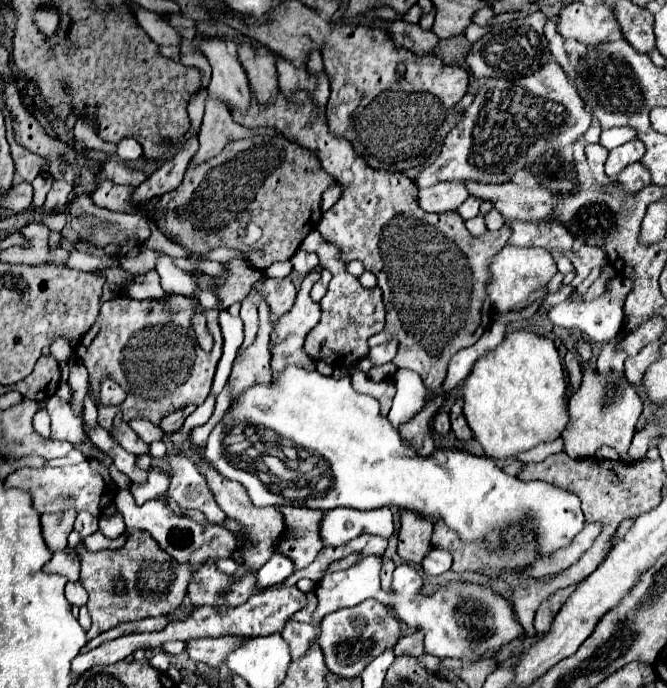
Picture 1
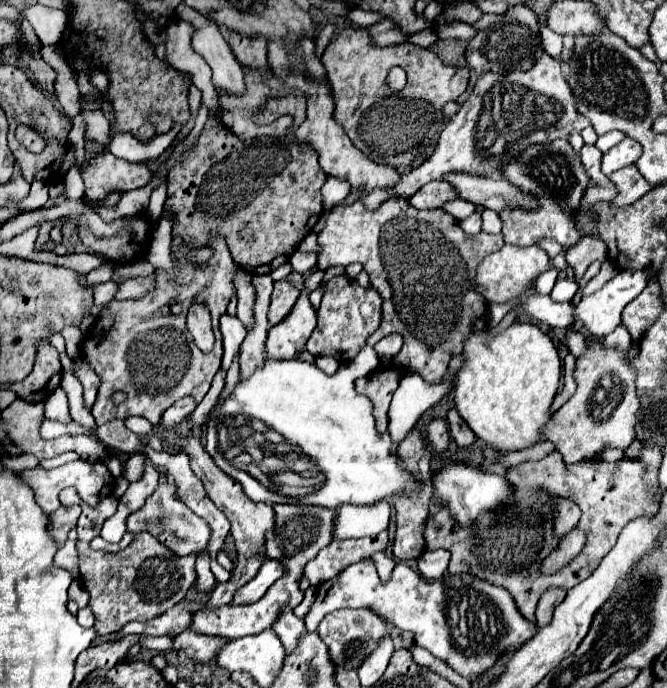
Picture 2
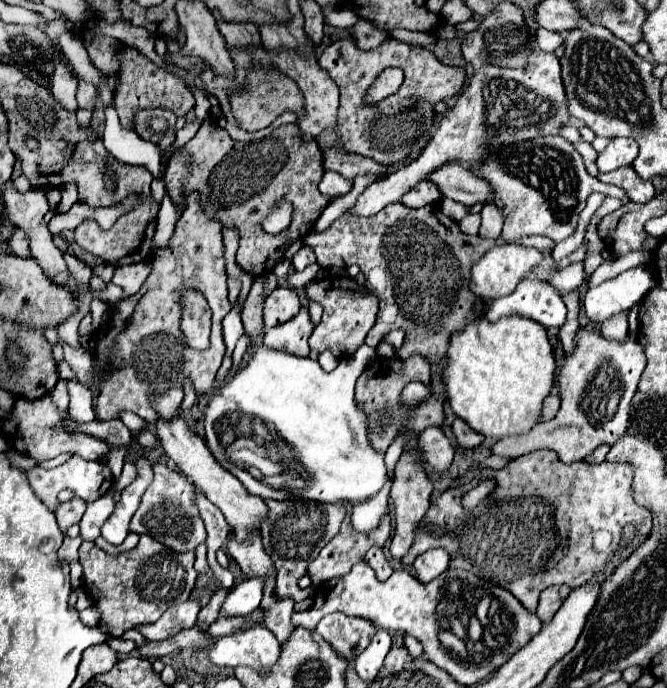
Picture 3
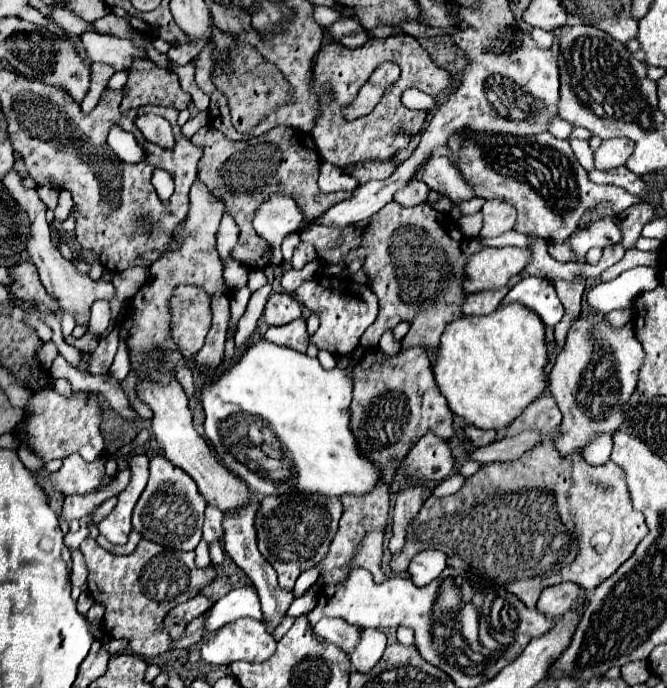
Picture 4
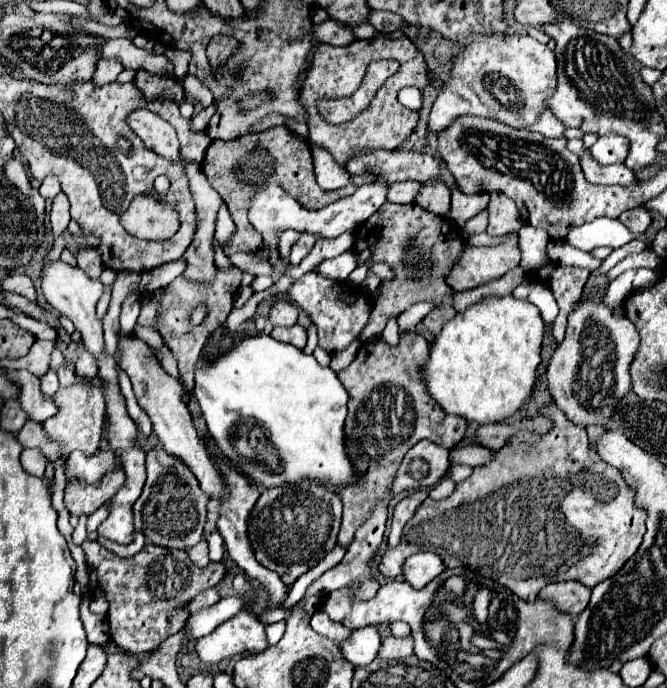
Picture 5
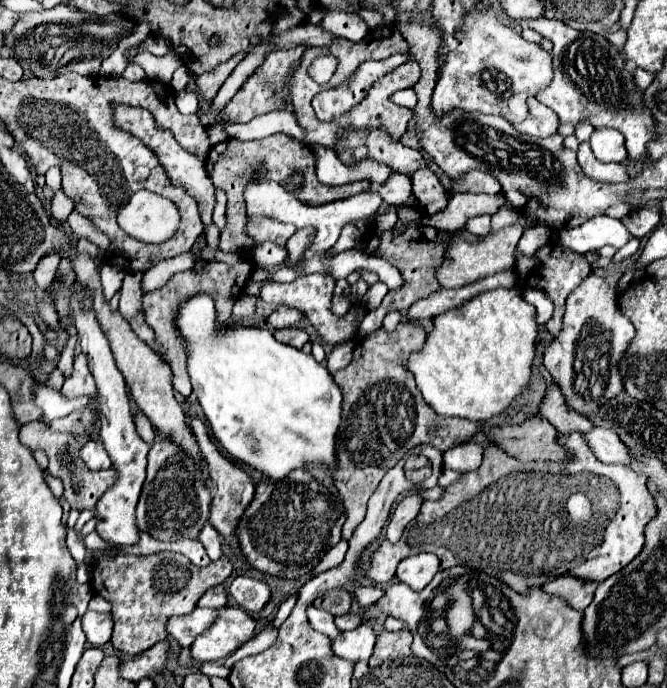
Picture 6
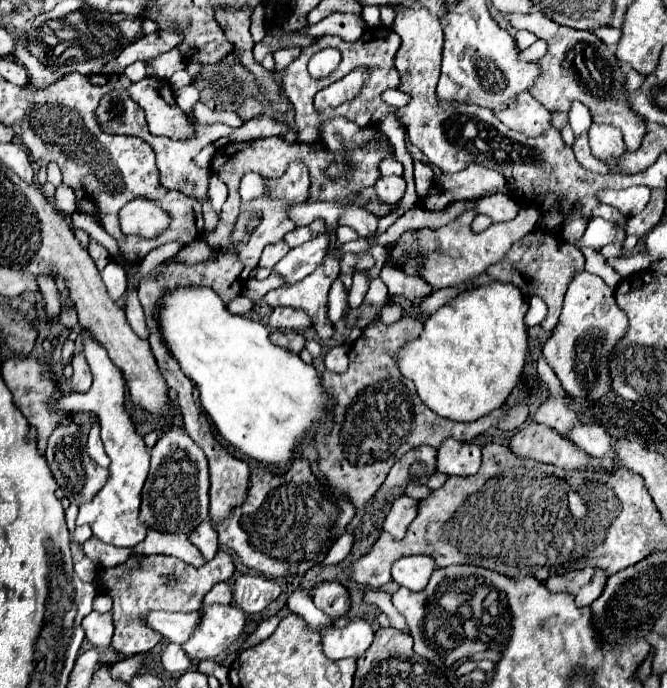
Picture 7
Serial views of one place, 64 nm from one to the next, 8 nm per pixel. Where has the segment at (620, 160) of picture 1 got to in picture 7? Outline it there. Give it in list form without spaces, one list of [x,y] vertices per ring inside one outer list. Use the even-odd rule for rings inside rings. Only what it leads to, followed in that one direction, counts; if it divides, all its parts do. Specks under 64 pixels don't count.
[[[592,124],[590,132],[590,148],[596,158],[614,158],[618,160],[624,154],[624,142],[622,134],[614,126],[604,124]]]

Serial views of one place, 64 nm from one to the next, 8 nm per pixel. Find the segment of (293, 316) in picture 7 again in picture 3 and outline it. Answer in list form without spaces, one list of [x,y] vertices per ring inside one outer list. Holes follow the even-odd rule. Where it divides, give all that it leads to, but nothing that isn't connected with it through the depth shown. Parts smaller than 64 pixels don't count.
[[[282,286],[274,288],[272,294],[266,298],[266,306],[264,306],[266,328],[290,320],[292,316],[296,316],[298,308],[300,308],[300,298],[294,288],[282,288]]]

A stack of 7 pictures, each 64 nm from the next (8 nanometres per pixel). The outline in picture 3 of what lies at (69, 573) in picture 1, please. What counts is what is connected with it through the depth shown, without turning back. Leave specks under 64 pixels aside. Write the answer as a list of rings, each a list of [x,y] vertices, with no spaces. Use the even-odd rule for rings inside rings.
[[[64,538],[64,544],[62,548],[58,550],[58,560],[60,562],[66,562],[66,564],[72,564],[78,560],[78,546],[80,542],[83,542],[82,538]]]

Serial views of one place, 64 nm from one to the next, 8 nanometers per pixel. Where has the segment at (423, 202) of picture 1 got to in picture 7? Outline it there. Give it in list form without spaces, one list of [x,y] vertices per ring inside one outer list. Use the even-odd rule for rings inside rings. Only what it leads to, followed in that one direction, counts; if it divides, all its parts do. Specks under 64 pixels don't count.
[[[386,176],[386,178],[378,178],[374,188],[382,202],[396,204],[406,192],[406,180],[402,176]]]

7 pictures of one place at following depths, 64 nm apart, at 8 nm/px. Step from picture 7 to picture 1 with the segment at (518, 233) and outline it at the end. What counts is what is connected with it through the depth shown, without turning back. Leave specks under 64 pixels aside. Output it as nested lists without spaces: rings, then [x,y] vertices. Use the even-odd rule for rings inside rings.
[[[504,246],[498,252],[498,256],[490,264],[490,270],[492,270],[492,280],[488,282],[488,296],[500,314],[510,312],[518,304],[526,302],[532,292],[546,286],[558,272],[556,262],[548,250],[544,250],[544,248],[512,248],[512,246]]]

